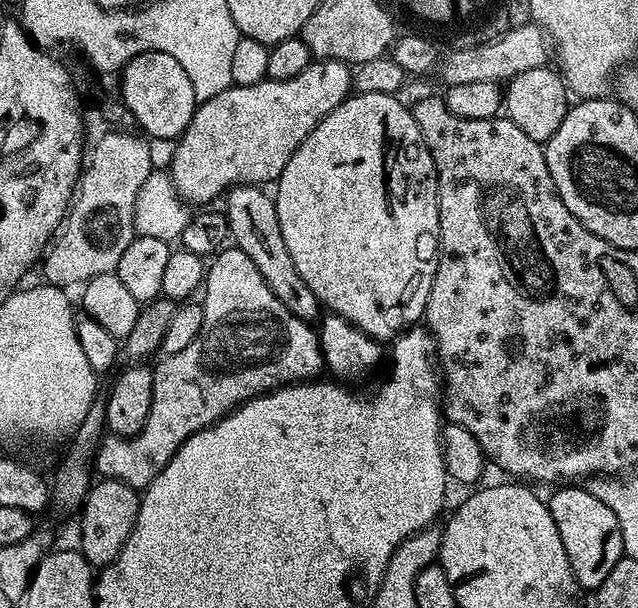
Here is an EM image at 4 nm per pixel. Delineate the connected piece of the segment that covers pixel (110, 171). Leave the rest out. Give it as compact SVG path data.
M113 130L105 133L94 141L93 152L89 154L87 167L80 175L77 185L75 199L68 209L67 216L61 226L58 236L48 247L44 255L41 269L45 276L44 281L48 285L71 288L71 285L84 284L96 277L97 274L114 272L118 266L121 255L136 236L135 230L135 206L137 194L149 174L154 171L153 156L144 137L137 137L133 134L119 134Z

